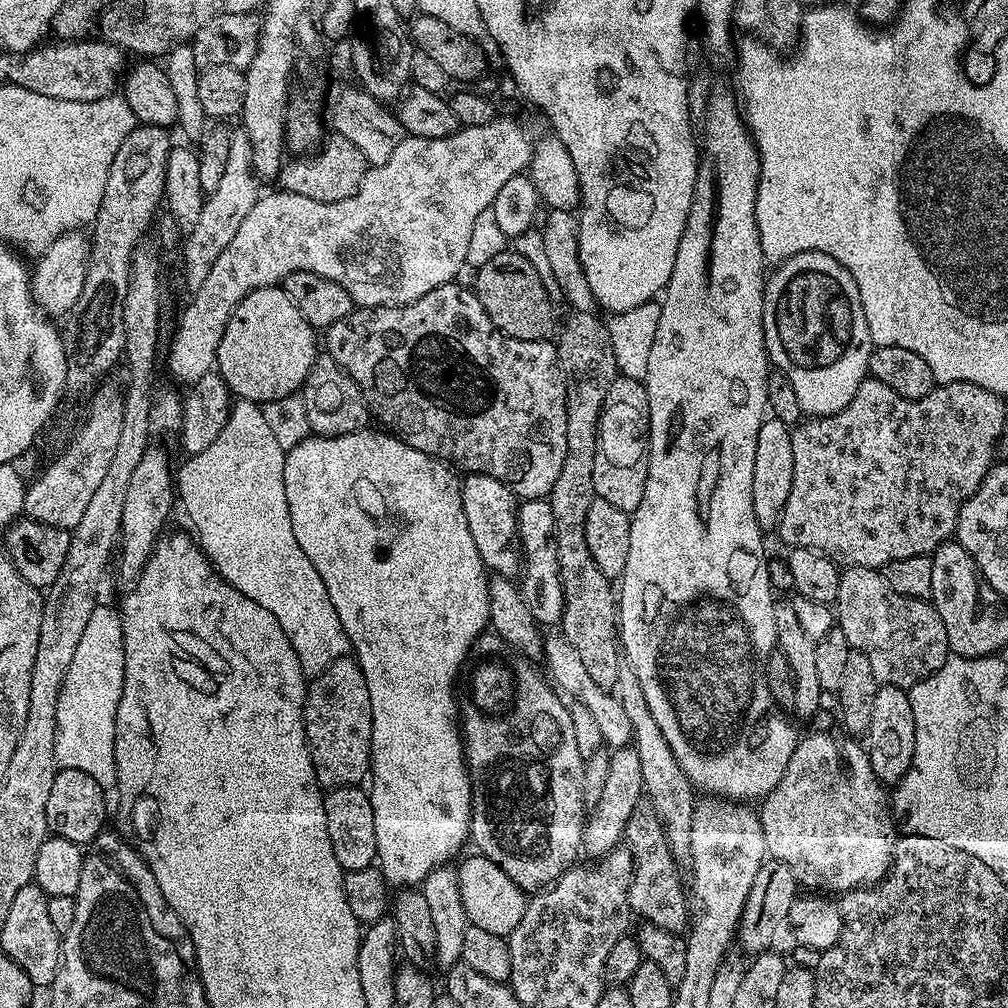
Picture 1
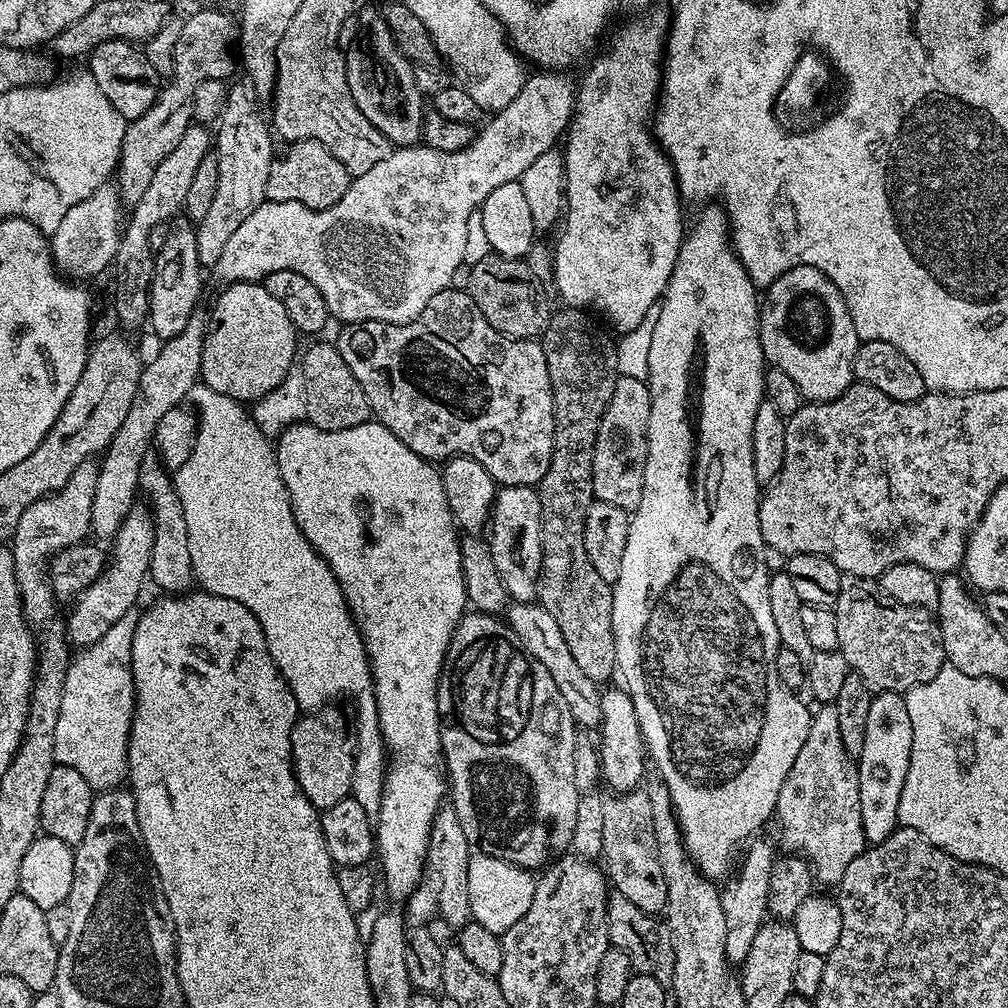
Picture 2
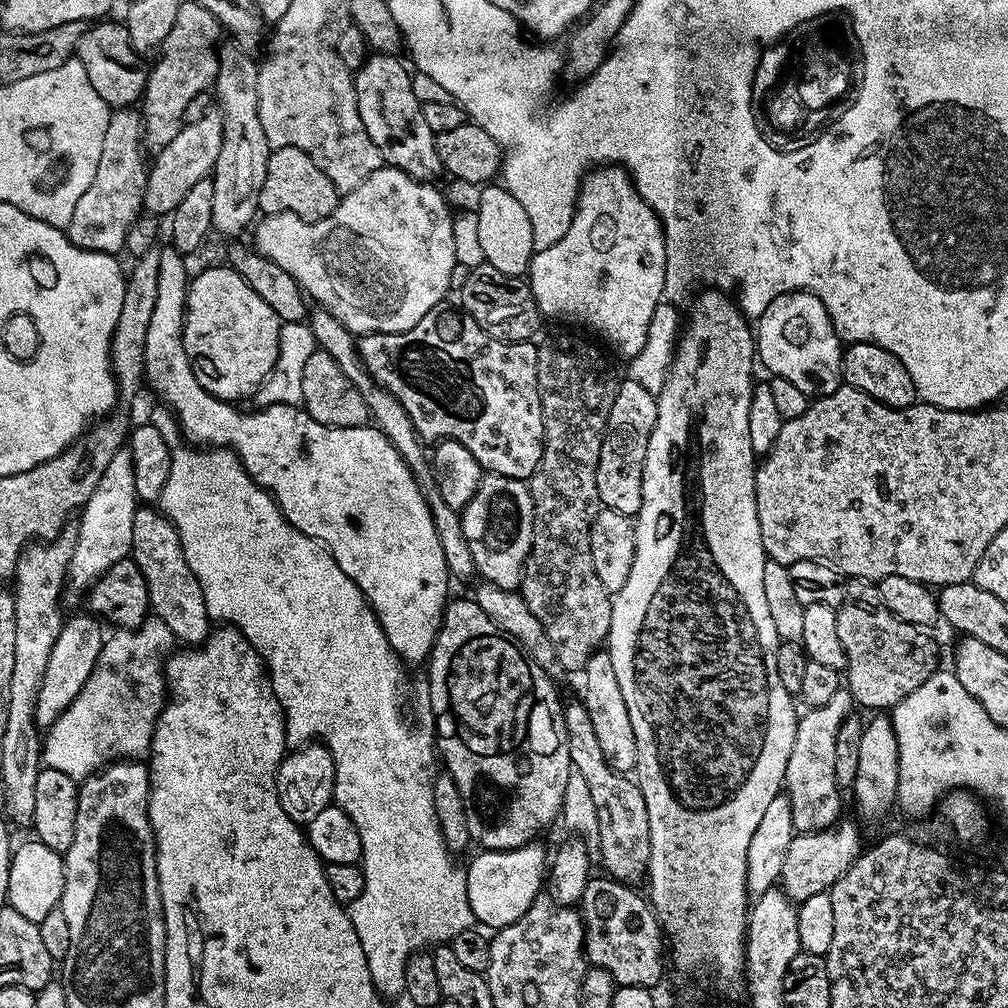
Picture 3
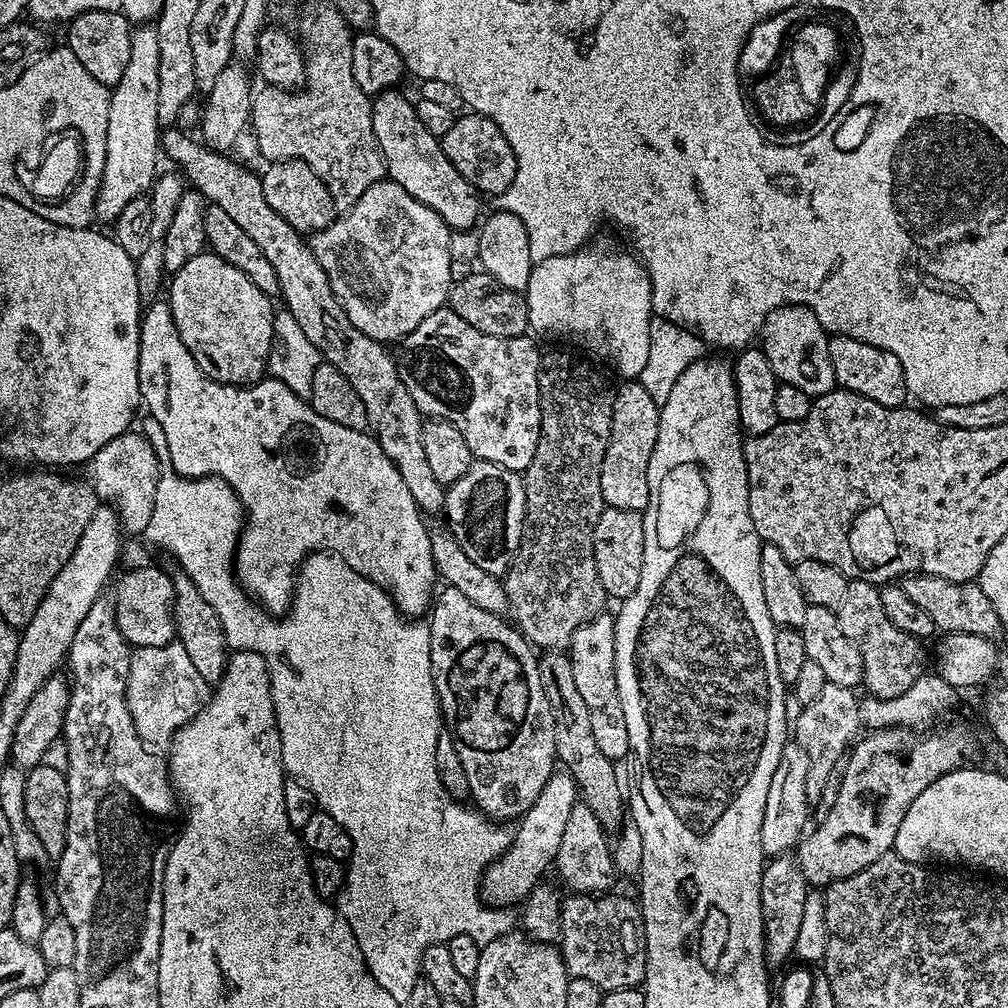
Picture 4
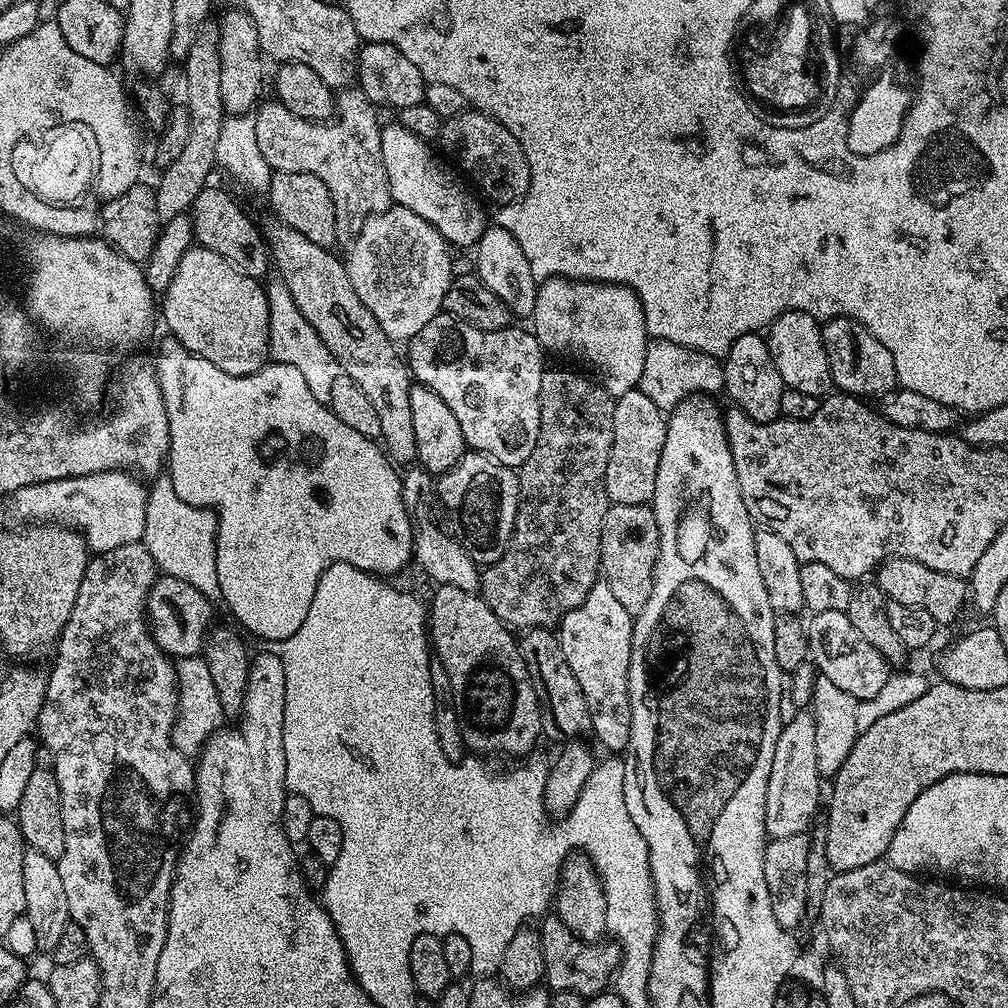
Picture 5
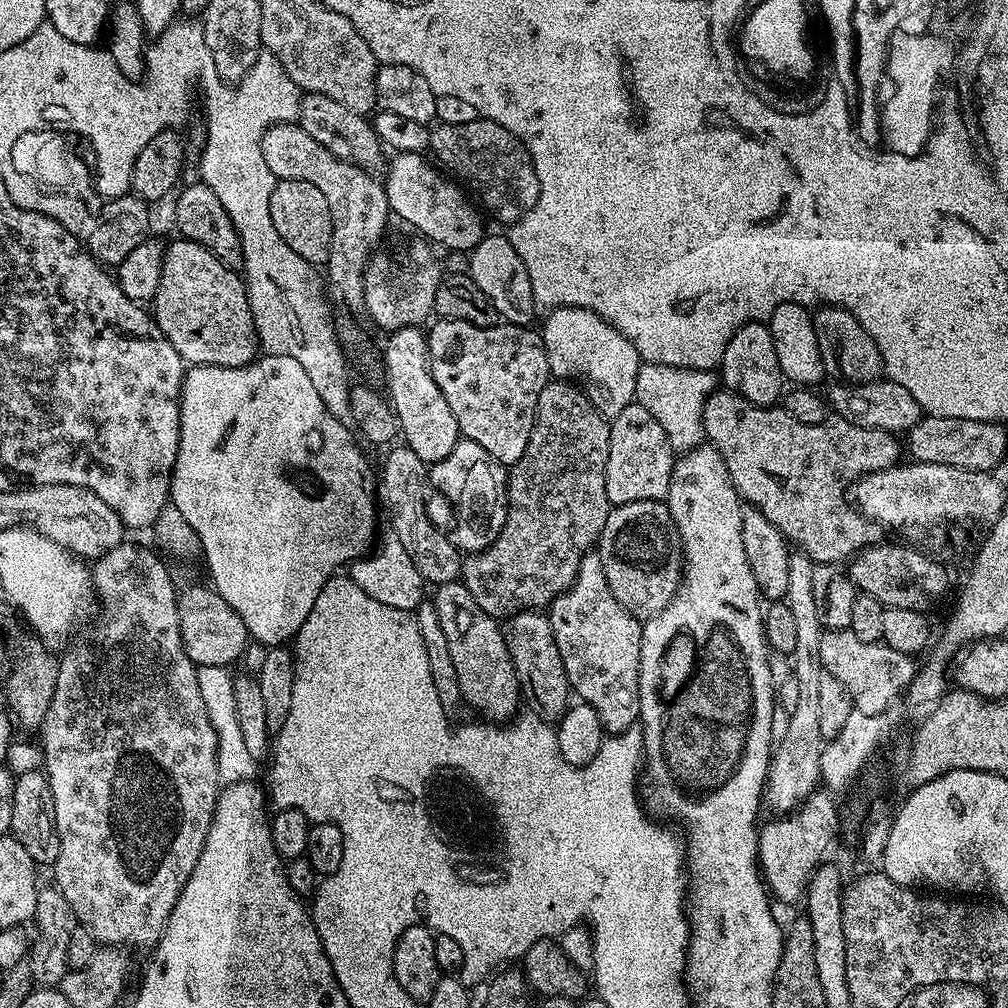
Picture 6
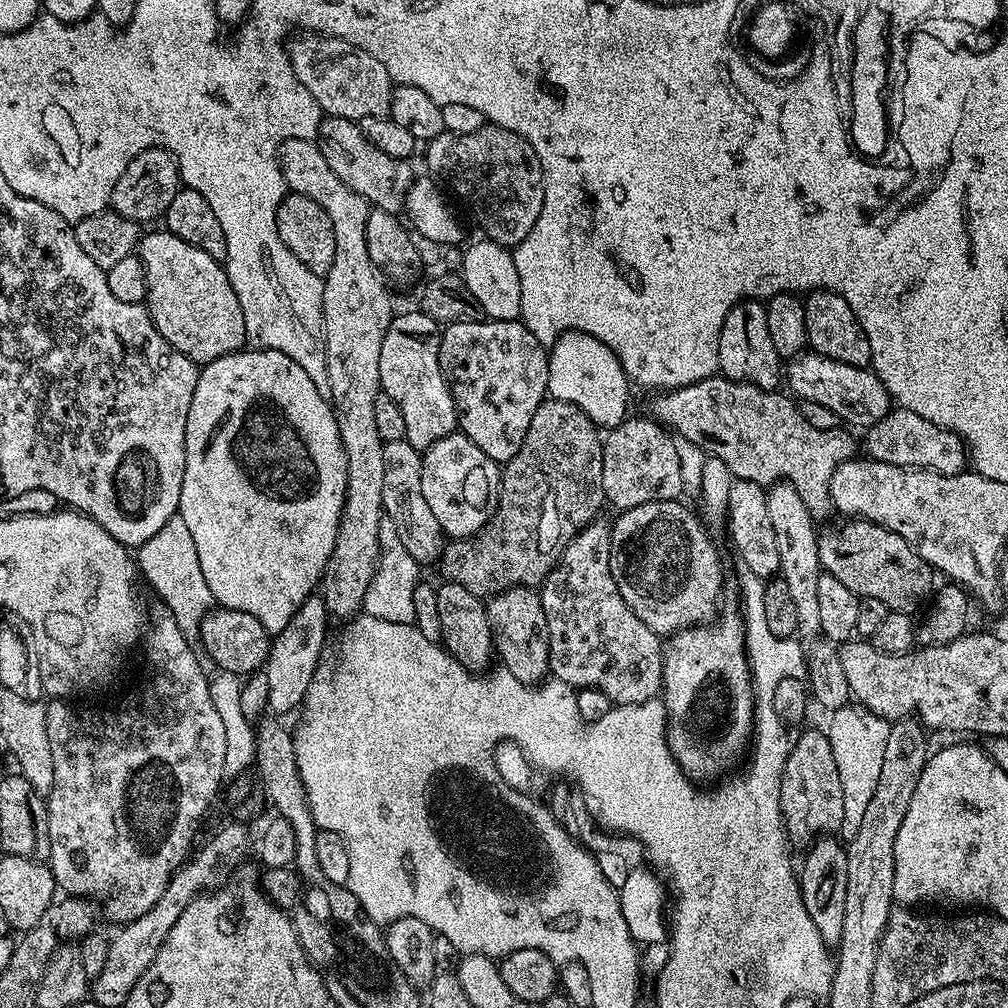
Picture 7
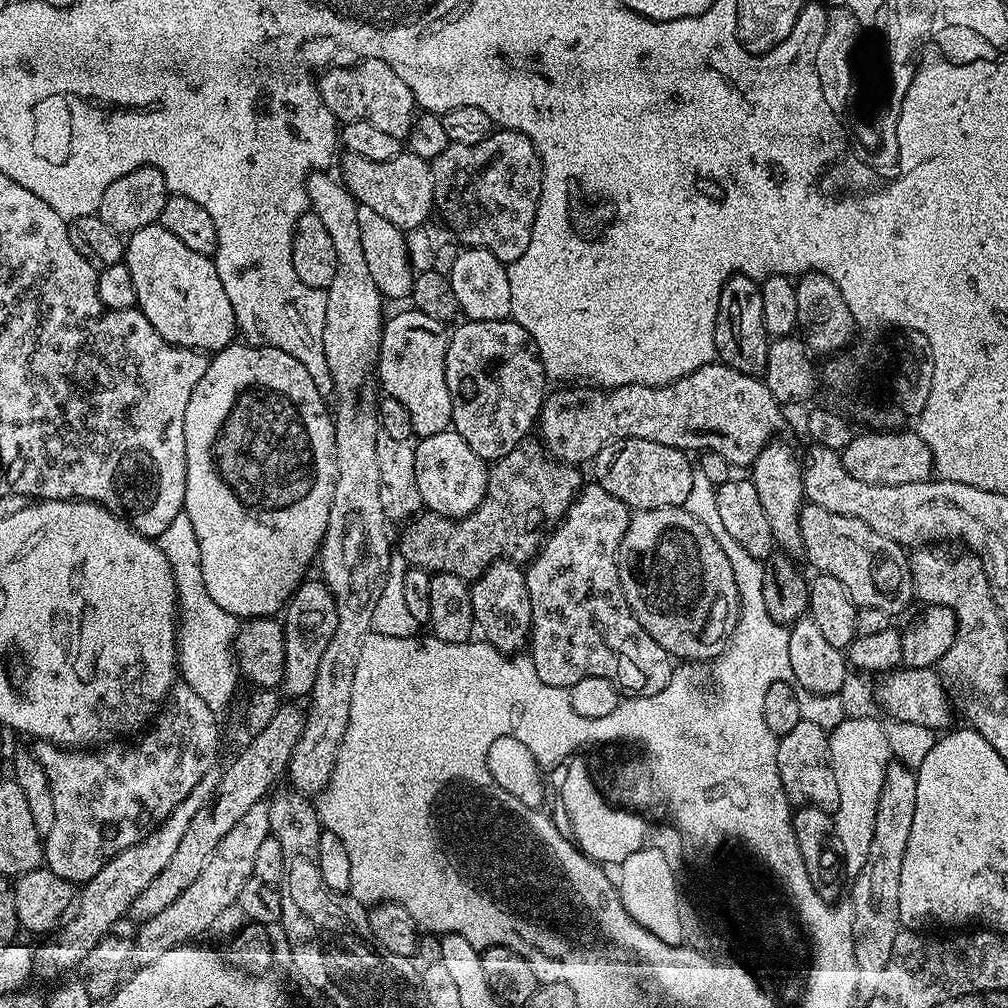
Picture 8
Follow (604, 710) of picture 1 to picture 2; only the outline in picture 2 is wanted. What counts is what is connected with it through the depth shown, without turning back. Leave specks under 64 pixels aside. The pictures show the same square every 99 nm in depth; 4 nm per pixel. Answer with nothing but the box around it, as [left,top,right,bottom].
[506,602,601,730]

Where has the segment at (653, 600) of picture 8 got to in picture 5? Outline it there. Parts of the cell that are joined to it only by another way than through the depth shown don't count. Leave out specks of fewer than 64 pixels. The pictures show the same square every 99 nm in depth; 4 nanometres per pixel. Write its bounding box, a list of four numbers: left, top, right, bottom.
[600,503,660,614]

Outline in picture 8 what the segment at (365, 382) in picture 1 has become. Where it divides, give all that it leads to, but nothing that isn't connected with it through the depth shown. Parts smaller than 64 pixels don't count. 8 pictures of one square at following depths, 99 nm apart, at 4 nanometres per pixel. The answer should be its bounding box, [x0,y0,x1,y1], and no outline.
[446,319,550,462]

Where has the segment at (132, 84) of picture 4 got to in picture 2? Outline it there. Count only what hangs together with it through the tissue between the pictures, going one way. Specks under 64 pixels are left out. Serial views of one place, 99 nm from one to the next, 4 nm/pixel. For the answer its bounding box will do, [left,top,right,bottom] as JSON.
[50,182,122,282]

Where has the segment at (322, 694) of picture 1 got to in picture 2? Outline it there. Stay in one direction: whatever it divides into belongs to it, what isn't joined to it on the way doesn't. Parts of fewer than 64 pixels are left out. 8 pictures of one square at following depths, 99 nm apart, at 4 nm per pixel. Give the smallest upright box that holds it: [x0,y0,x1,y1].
[292,706,356,810]

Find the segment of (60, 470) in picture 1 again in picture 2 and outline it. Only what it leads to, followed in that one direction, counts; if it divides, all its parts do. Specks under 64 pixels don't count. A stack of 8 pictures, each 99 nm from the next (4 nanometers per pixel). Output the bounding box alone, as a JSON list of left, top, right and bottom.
[10,459,99,625]

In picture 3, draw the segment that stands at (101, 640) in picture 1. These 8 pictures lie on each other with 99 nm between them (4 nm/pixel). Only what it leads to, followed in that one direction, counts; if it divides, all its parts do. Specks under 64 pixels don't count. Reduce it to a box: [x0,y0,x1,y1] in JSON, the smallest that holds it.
[42,628,166,782]

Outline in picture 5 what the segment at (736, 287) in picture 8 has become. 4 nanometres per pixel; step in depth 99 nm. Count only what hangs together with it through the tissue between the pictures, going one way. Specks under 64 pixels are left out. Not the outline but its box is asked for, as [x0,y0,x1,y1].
[723,332,785,424]

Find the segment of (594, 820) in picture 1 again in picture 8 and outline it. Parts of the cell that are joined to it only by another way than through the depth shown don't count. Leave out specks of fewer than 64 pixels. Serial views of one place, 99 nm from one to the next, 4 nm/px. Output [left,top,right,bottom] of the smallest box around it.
[524,482,674,696]

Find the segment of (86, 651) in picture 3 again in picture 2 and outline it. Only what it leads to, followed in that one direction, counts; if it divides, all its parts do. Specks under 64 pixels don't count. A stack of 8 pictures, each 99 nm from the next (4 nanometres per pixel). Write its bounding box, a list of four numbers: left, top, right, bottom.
[66,506,154,650]

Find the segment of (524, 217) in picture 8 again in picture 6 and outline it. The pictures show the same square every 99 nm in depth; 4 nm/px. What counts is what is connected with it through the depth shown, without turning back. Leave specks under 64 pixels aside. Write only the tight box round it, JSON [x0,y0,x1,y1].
[430,118,540,222]

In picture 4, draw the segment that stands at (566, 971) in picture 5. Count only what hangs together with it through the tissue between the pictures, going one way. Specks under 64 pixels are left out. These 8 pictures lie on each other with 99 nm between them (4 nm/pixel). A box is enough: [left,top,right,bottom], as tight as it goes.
[558,894,646,992]

